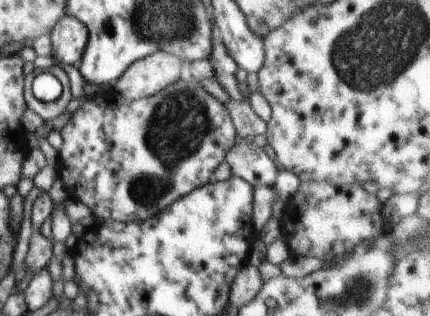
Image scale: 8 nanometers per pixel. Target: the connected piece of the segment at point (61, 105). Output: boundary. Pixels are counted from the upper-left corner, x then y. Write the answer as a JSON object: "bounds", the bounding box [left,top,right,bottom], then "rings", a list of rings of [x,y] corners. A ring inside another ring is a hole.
{"bounds":[24,64,72,122],"rings":[[[55,64],[48,68],[36,68],[34,71],[31,71],[28,75],[24,75],[25,85],[24,85],[24,98],[27,103],[27,107],[40,115],[45,122],[51,121],[63,114],[67,109],[67,105],[72,100],[72,93],[70,89],[69,77],[67,77],[65,70],[61,65]],[[41,72],[49,72],[62,81],[62,94],[59,96],[59,99],[56,99],[52,102],[42,102],[37,99],[32,93],[31,82],[35,79],[37,74]]]}

